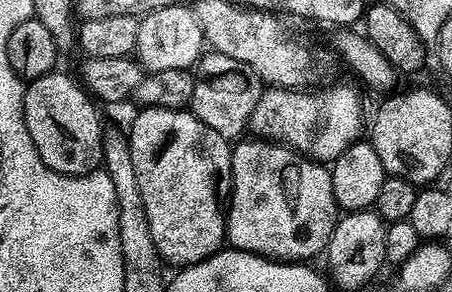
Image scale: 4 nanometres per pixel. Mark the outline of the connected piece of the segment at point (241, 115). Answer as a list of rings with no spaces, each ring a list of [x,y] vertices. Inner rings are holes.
[[[211,51],[204,54],[197,64],[197,78],[189,110],[202,123],[209,125],[209,129],[221,133],[221,137],[228,141],[235,141],[244,134],[243,130],[248,130],[251,115],[257,109],[264,90],[263,82],[245,65],[241,65],[241,61],[233,61],[233,57]]]

